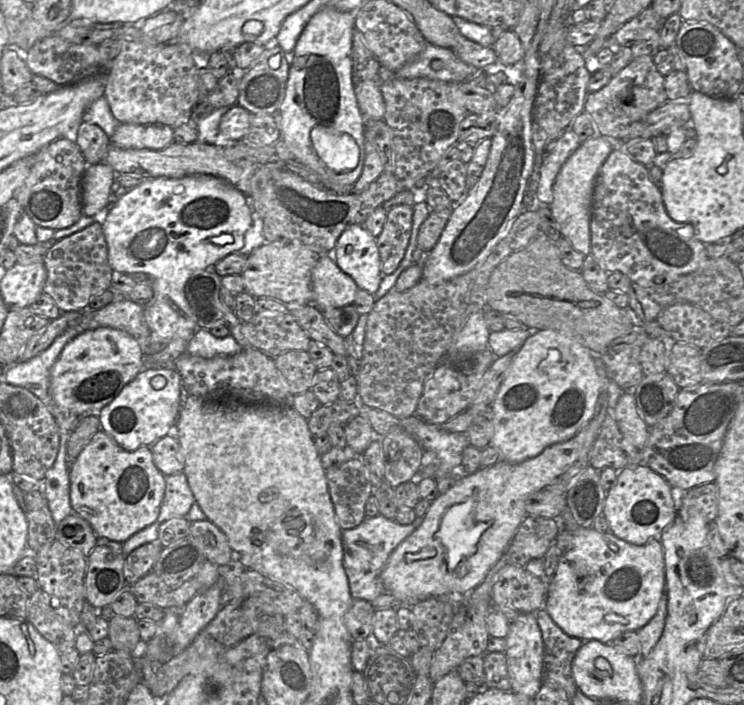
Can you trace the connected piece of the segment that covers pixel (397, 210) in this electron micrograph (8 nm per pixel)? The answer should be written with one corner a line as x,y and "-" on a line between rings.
395,205
388,210
386,221
376,244
383,275
393,273
404,257
409,244
413,219
413,206

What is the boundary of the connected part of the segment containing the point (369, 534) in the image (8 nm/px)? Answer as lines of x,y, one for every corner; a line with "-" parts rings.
378,514
365,518
355,528
342,530
342,561
353,599
371,602
381,594
387,593
381,580
381,572
392,552
422,524
423,519
424,517
416,517
411,524
402,525
395,519
387,519

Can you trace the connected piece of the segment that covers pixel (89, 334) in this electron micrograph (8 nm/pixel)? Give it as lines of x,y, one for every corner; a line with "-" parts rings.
112,327
86,330
70,340
55,361
51,369
51,395
67,413
98,415
143,369
143,350
132,335

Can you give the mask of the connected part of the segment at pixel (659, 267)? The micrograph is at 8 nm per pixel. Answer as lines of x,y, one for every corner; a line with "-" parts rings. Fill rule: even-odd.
614,149
605,162
602,164
595,181
595,187
592,199
592,211
590,221
591,232
591,252
598,264
608,273
621,272
629,277
629,279
640,285
656,285
662,283
669,283
679,279
681,276
694,272
699,266
708,258
705,244
697,239
693,226
688,223
679,223
672,220
663,203
662,192
651,181
648,167
634,161
623,149

